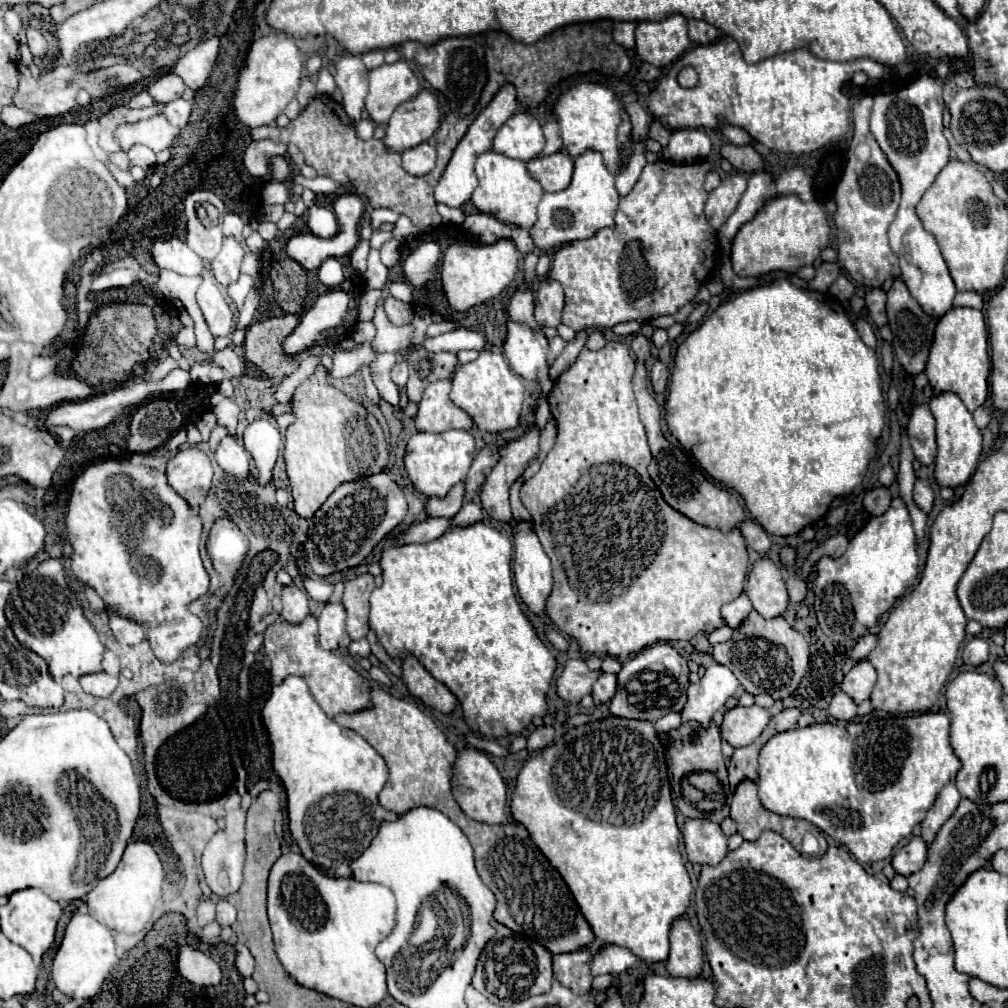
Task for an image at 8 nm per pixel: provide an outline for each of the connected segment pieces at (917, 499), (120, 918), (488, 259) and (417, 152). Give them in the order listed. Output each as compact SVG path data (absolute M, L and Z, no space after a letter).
M916 480L916 484L914 484L914 504L926 514L932 512L932 508L934 508L934 490L932 490L928 480Z
M130 842L124 850L118 868L110 876L100 880L94 890L88 892L86 900L88 912L90 916L94 916L98 922L102 922L112 930L126 934L142 932L148 928L154 906L162 896L162 882L164 882L164 868L154 848L148 842Z
M512 242L494 244L453 244L444 252L442 262L442 284L446 298L454 310L468 310L490 298L496 298L516 276L518 250Z
M422 142L406 152L402 152L402 166L412 176L424 176L434 170L436 164L436 148L428 142Z

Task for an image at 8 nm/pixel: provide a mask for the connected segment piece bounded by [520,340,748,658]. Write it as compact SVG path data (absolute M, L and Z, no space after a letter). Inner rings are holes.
M610 340L602 350L588 350L584 348L576 362L562 372L562 376L558 376L558 380L554 380L554 388L548 396L548 404L552 410L552 416L558 422L558 438L554 448L548 452L548 456L542 460L540 470L524 482L520 498L522 504L526 506L526 510L532 514L532 522L536 528L536 534L546 550L546 554L552 560L552 572L554 572L554 588L546 600L546 612L552 618L552 622L566 634L570 634L572 638L576 638L580 642L580 648L584 652L592 652L598 656L610 654L616 658L624 658L624 656L632 656L636 652L640 652L646 646L652 646L660 640L664 642L672 642L672 640L692 640L698 632L712 632L720 626L724 626L722 616L720 616L720 608L726 602L732 602L734 598L738 598L744 590L744 580L746 580L746 572L748 572L748 552L746 552L746 542L740 534L738 528L732 528L730 532L722 532L718 528L706 528L702 524L692 522L690 518L682 516L680 512L674 512L674 508L670 508L670 504L666 504L666 500L662 500L662 494L658 492L654 480L648 476L648 464L652 460L648 442L646 442L646 430L644 424L638 418L638 408L636 408L636 398L632 392L632 376L634 376L634 358L630 356L630 350L624 342L618 340ZM628 570L642 570L638 574L638 578L632 580L632 584L628 586Z

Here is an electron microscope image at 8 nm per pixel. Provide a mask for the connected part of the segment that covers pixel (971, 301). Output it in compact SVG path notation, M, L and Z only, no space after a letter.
M966 290L966 292L958 292L954 298L954 306L968 306L968 308L978 308L982 310L982 294L974 292L974 290Z

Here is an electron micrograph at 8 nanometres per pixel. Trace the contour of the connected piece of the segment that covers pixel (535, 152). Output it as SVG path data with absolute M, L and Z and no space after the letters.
M514 114L494 138L492 150L514 160L528 162L540 156L544 148L544 134L540 122L530 114Z

